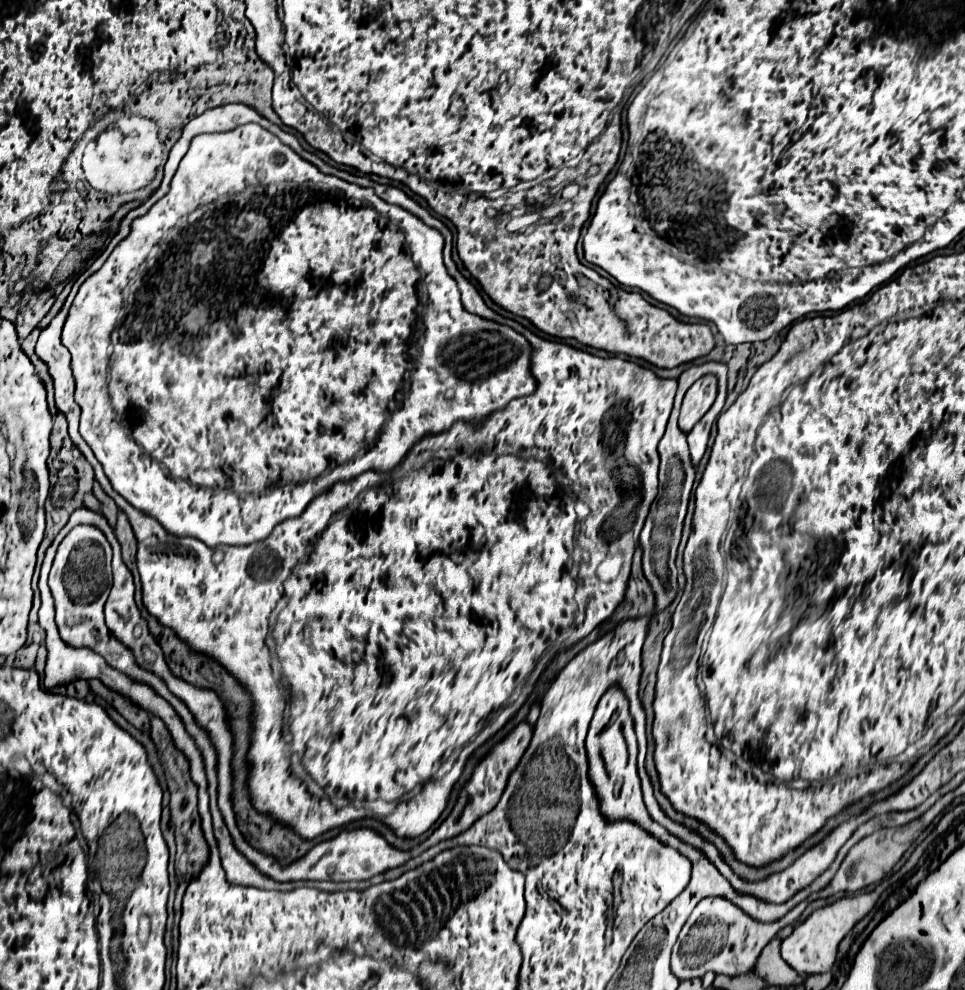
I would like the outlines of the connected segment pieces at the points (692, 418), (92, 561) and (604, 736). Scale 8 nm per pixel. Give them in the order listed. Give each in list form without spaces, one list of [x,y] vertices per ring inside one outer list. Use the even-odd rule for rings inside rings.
[[[708,374],[702,376],[700,380],[696,380],[682,402],[682,410],[680,410],[680,428],[684,432],[690,432],[692,426],[708,412],[708,408],[714,404],[716,398],[716,376]]]
[[[80,524],[78,528],[72,528],[60,542],[50,570],[50,590],[56,600],[56,624],[62,640],[68,642],[70,646],[88,646],[94,652],[102,654],[110,666],[126,672],[134,680],[140,678],[142,682],[150,682],[148,678],[142,676],[146,668],[136,662],[134,652],[126,644],[116,640],[104,622],[104,602],[110,594],[110,588],[112,588],[112,546],[106,540],[104,532],[100,532],[100,528],[92,524]]]
[[[612,684],[600,698],[586,736],[586,750],[588,750],[588,764],[590,764],[590,780],[596,786],[602,812],[610,820],[630,818],[630,820],[642,822],[644,828],[646,826],[652,828],[652,818],[646,810],[640,778],[638,778],[638,766],[636,766],[638,740],[634,732],[634,720],[630,716],[630,704],[628,704],[626,692],[620,688],[620,684]],[[612,752],[614,756],[618,756],[614,758],[614,766],[612,766]]]

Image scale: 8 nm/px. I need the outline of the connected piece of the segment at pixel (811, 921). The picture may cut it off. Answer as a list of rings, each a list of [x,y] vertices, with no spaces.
[[[880,883],[878,886],[871,892],[862,892],[860,896],[844,896],[820,910],[814,910],[802,924],[798,924],[792,930],[792,934],[788,938],[782,940],[782,958],[798,974],[828,972],[836,960],[840,940],[854,928],[854,924],[858,920],[862,920],[868,914],[868,910],[872,910],[876,905],[880,894],[884,891],[884,883]]]

